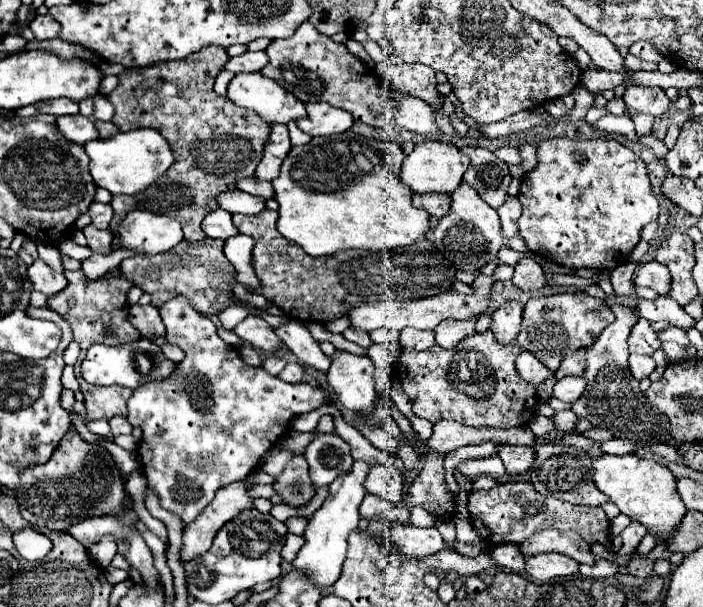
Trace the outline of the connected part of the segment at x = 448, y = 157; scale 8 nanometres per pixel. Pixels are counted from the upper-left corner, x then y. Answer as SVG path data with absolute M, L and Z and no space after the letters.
M426 139L414 147L414 151L404 159L400 181L412 187L414 193L452 193L460 183L462 175L468 169L470 159L460 153L452 143L442 143L436 139Z

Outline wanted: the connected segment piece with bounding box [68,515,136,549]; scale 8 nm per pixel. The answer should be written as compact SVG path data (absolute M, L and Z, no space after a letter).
M102 515L102 517L88 517L76 525L72 525L68 529L68 533L78 541L82 543L86 549L90 549L94 543L100 541L100 537L104 537L106 533L112 533L116 541L122 541L126 535L134 533L134 525L126 525L120 521L120 517L108 517L108 515Z

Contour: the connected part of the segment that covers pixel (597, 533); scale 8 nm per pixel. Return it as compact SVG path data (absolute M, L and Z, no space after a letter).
M502 483L490 491L472 491L468 497L468 511L472 525L478 529L480 537L488 541L488 545L520 545L544 529L576 531L590 545L611 542L610 519L601 507L573 506L554 497L544 497L536 493L530 483Z

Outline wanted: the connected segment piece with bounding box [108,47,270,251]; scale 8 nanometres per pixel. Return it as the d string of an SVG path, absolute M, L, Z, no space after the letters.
M206 47L204 51L200 51L200 55L188 55L188 59L180 59L180 63L160 63L158 67L144 67L144 71L140 71L140 69L128 69L126 73L120 75L120 85L118 85L118 89L108 95L108 101L110 101L110 103L114 105L114 109L116 109L112 123L114 123L121 132L142 129L142 127L156 129L156 131L170 143L170 149L172 149L172 153L174 153L174 165L172 165L172 167L166 171L166 175L160 179L158 187L152 187L152 189L148 189L148 191L142 191L140 195L132 195L132 197L130 197L130 195L120 195L120 197L114 197L114 199L112 199L112 209L114 209L114 219L112 219L112 223L110 223L110 231L112 231L112 235L114 235L112 251L118 251L118 233L116 233L116 229L118 229L120 221L124 219L124 215L126 215L128 211L138 209L138 205L158 205L158 209L162 209L164 213L176 215L178 219L182 219L182 223L184 223L184 227L182 227L182 229L184 229L184 237L188 237L190 241L200 241L200 239L204 239L206 235L204 235L204 231L200 231L200 223L202 223L202 219L204 219L210 211L220 209L220 205L218 205L218 201L216 201L218 193L236 189L236 179L240 179L240 177L252 177L252 175L254 175L256 163L260 161L260 155L262 155L262 147L264 147L264 143L266 143L266 139L268 139L268 133L270 133L270 125L268 125L262 117L258 117L254 111L236 107L228 97L218 97L218 95L214 93L214 89L212 89L214 79L216 79L216 75L220 73L220 69L224 69L224 63L226 63L226 61L228 61L228 55L226 55L226 51L224 51L222 47Z

